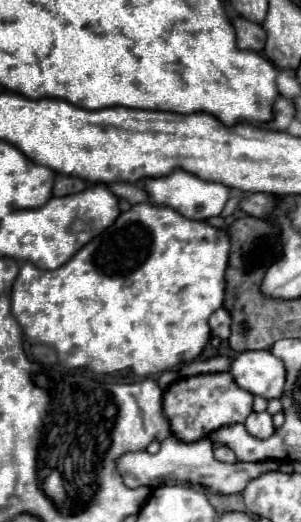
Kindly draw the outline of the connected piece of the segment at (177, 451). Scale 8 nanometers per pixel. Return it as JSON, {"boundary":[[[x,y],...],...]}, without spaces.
{"boundary":[[[168,436],[166,440],[162,440],[160,452],[158,454],[148,454],[144,452],[128,452],[118,460],[118,470],[124,478],[124,484],[128,488],[140,488],[140,486],[158,486],[158,484],[166,484],[166,482],[192,482],[192,484],[200,484],[204,488],[210,488],[212,492],[220,492],[220,494],[242,494],[246,484],[266,472],[274,472],[280,468],[280,462],[276,460],[264,460],[264,462],[234,462],[234,464],[222,464],[218,460],[214,460],[212,454],[212,442],[208,438],[186,444],[180,442],[174,436]]]}

